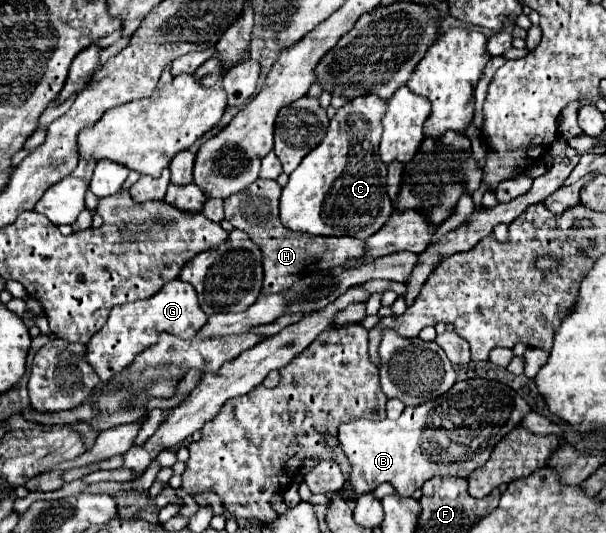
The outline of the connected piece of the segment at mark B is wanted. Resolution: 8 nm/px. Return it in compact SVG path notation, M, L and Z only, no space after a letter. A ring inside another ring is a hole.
M474 378L466 382L456 382L446 394L442 394L434 404L420 404L420 406L406 406L398 420L356 420L348 424L340 424L338 440L344 448L352 464L350 484L356 494L372 492L382 482L392 482L396 492L402 496L412 496L416 488L420 488L426 480L434 476L460 476L468 478L476 468L486 464L494 446L510 434L514 428L520 426L526 414L530 414L528 402L516 394L510 386L494 380Z

